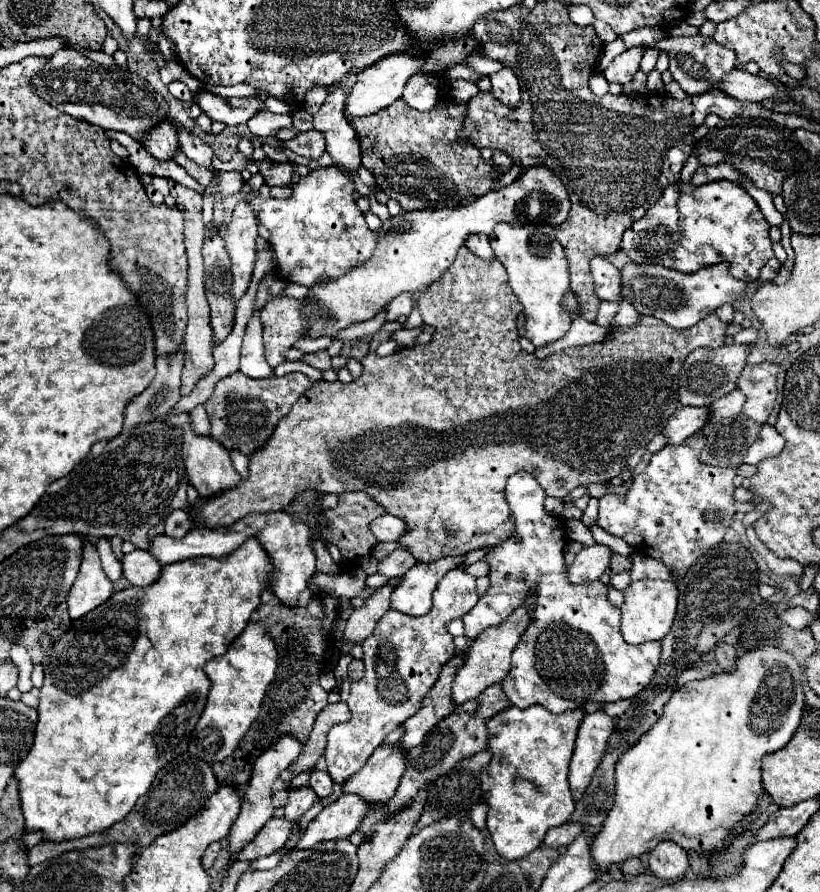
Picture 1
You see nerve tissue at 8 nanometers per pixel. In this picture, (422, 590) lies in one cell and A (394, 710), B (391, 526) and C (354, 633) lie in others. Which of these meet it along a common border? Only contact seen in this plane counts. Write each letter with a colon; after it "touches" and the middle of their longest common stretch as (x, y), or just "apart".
A: touches (431, 599)
B: apart
C: touches (390, 596)

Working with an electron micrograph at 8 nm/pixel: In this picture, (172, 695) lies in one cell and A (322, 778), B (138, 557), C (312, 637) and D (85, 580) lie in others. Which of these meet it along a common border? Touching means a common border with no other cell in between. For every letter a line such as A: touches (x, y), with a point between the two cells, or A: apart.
A: apart
B: touches (151, 583)
C: touches (259, 601)
D: touches (94, 608)

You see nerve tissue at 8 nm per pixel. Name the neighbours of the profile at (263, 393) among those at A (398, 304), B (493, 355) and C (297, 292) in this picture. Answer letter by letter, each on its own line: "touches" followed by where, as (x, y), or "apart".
A: apart
B: touches (279, 419)
C: apart

